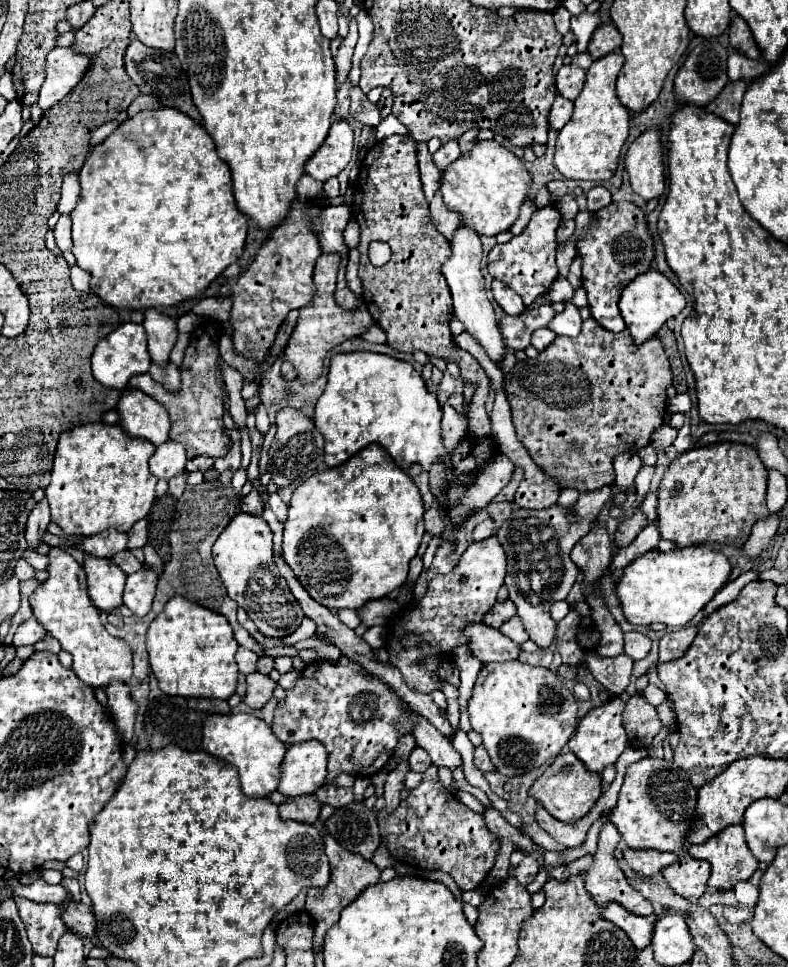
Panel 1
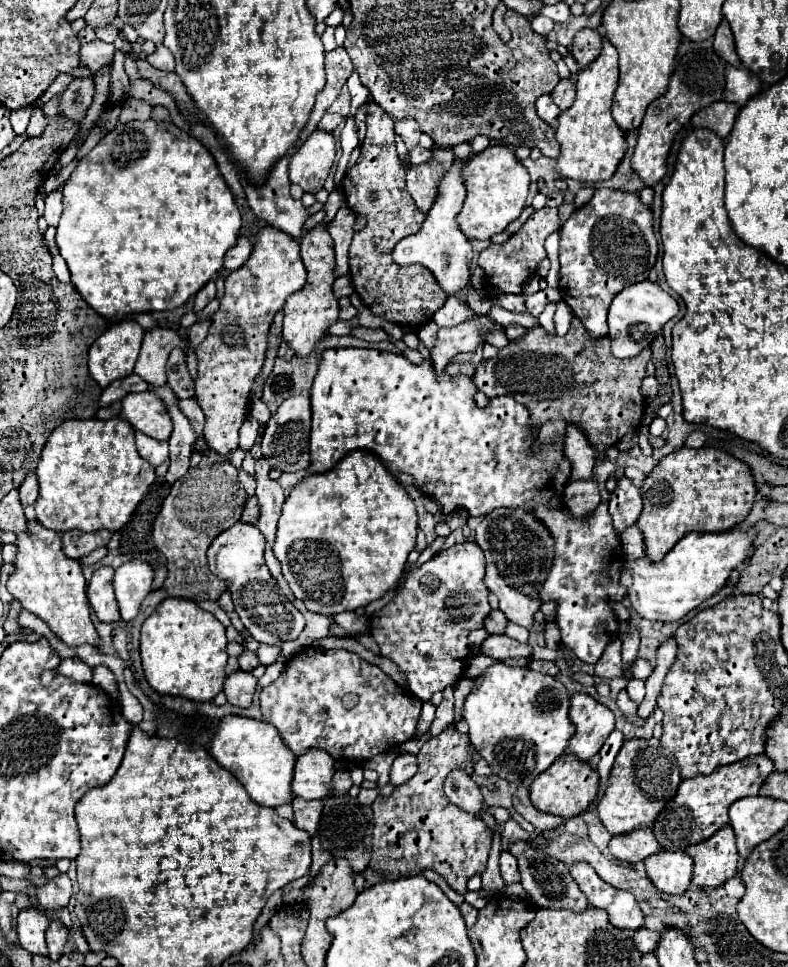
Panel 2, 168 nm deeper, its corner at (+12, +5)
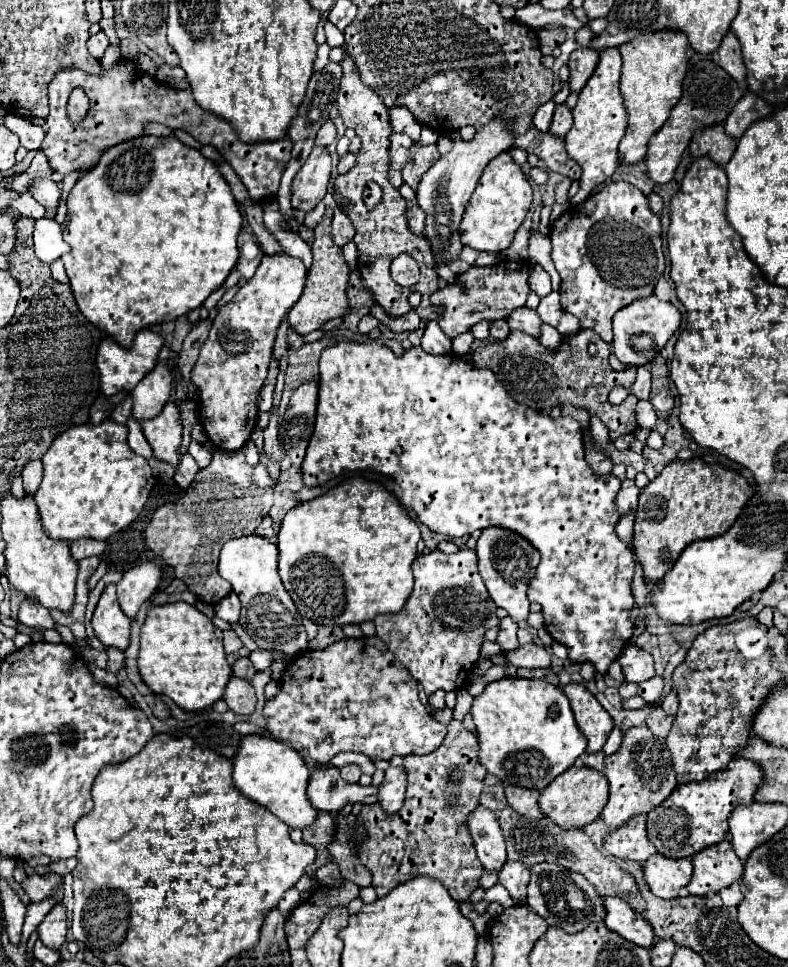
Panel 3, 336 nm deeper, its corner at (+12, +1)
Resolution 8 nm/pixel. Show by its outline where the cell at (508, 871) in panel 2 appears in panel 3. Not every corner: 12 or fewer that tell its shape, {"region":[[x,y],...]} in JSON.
{"region":[[522,862],[502,868],[498,882],[516,904],[526,902],[530,868]]}

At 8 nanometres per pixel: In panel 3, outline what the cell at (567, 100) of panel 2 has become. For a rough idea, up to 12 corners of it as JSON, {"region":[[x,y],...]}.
{"region":[[556,106],[548,132],[564,138],[572,128],[572,112]]}

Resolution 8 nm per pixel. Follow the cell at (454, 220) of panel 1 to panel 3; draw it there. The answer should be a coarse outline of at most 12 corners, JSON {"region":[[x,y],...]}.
{"region":[[414,142],[402,168],[404,182],[414,188],[418,178],[440,158],[436,144]]}

